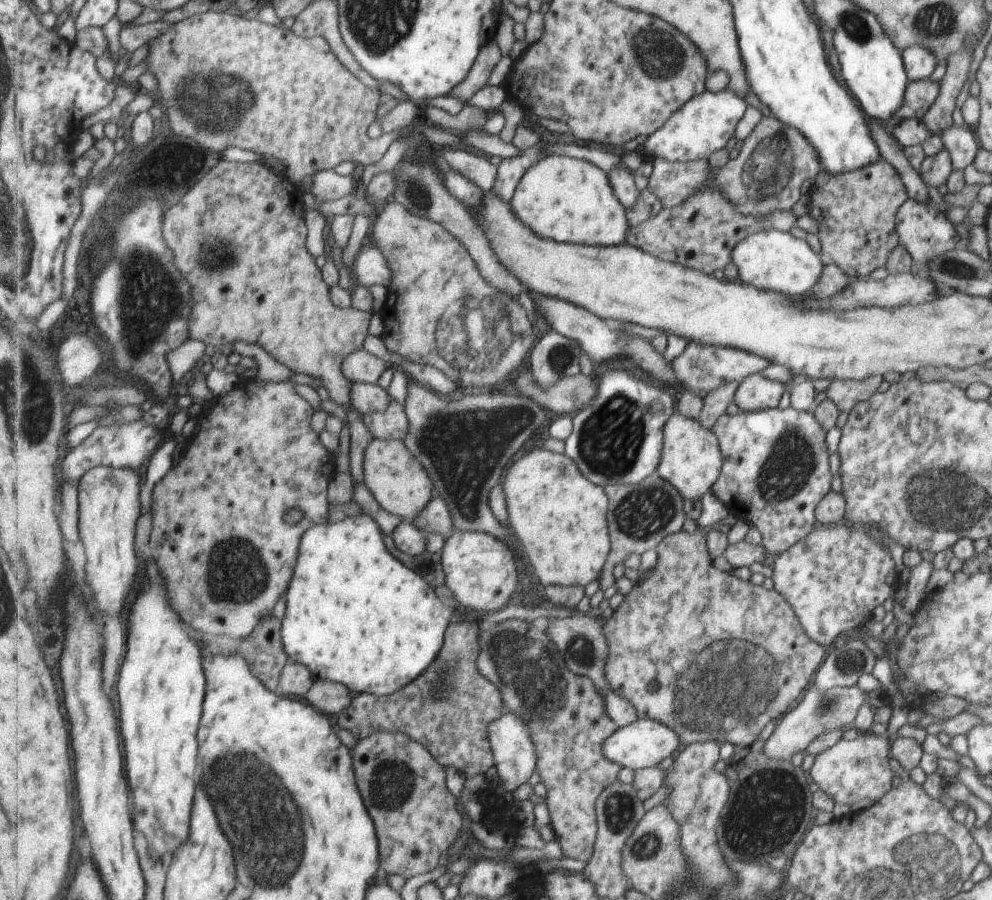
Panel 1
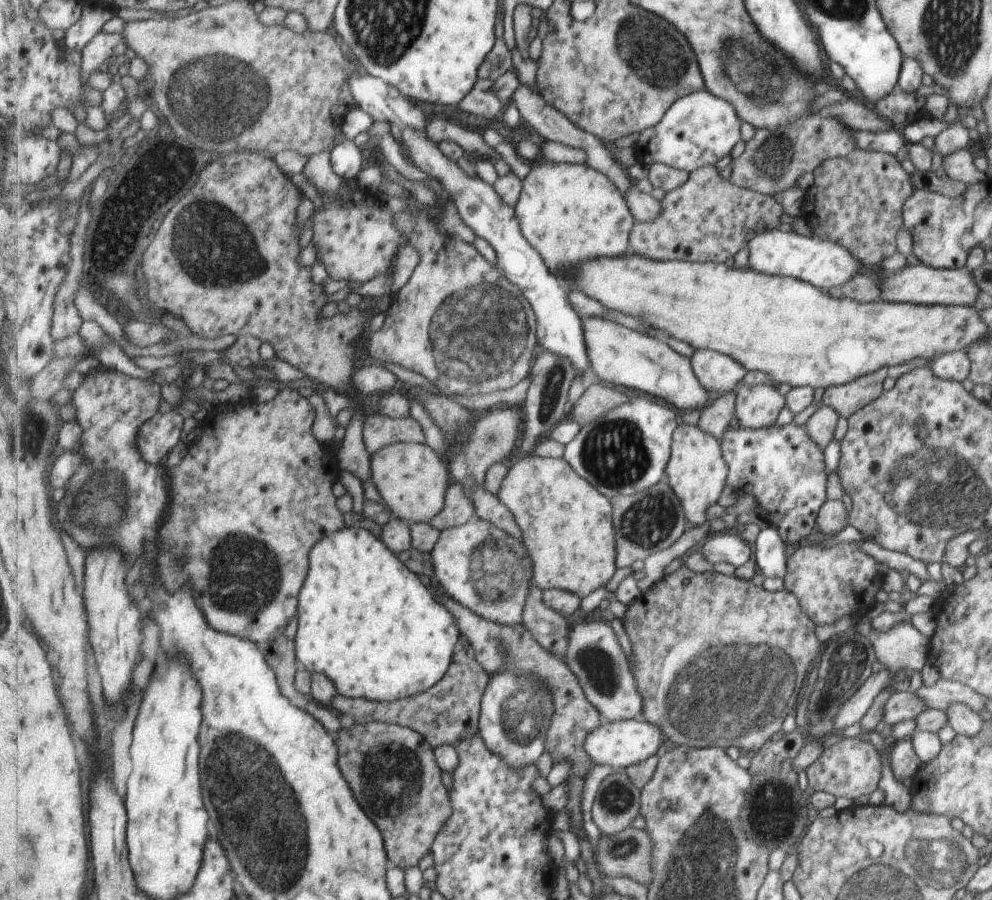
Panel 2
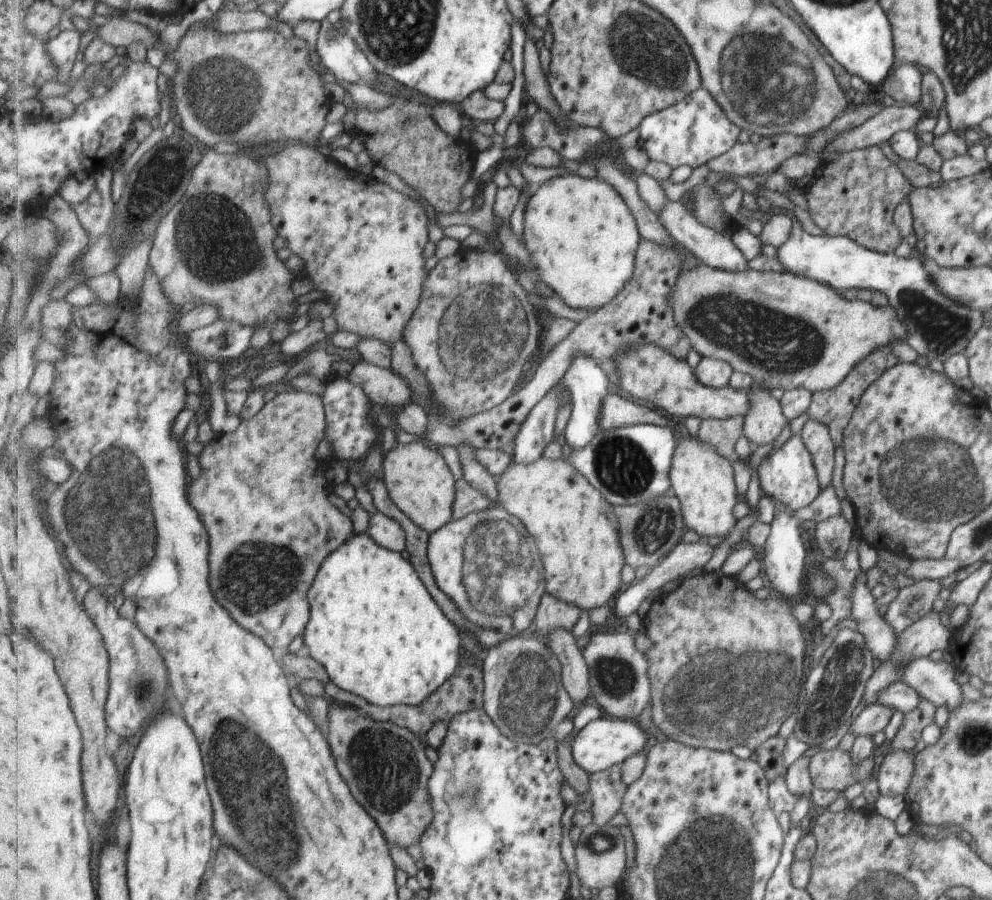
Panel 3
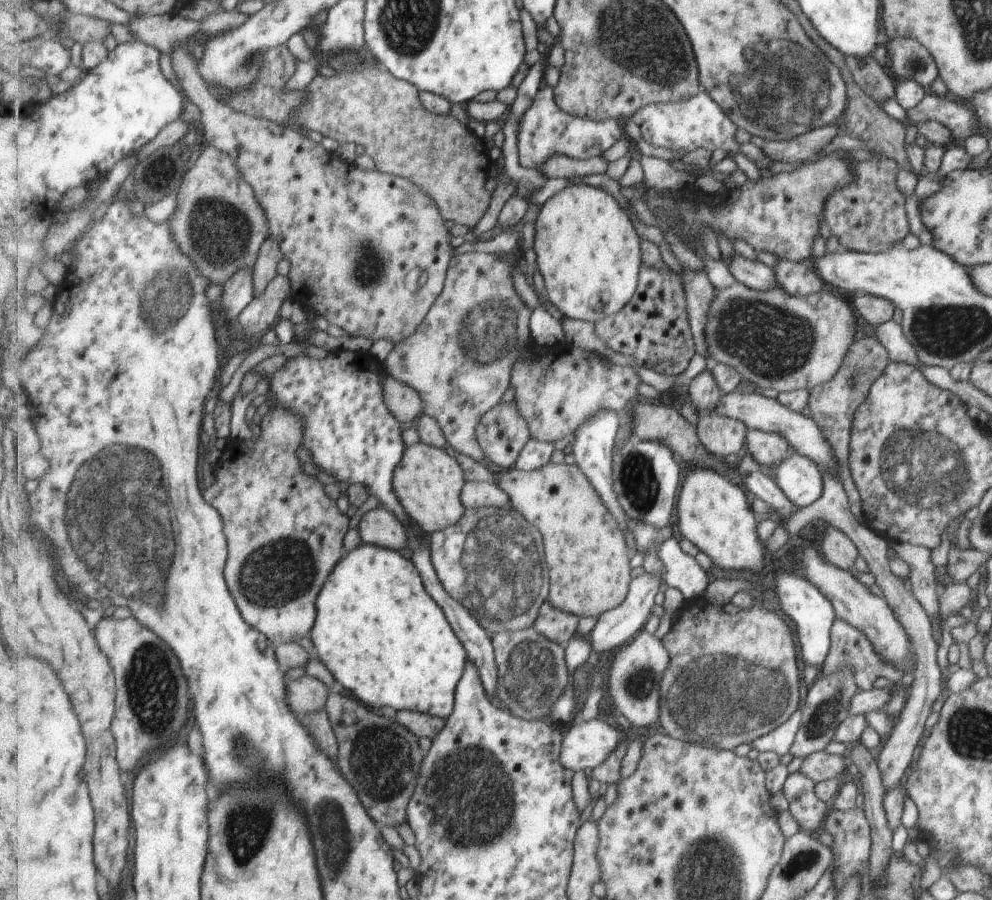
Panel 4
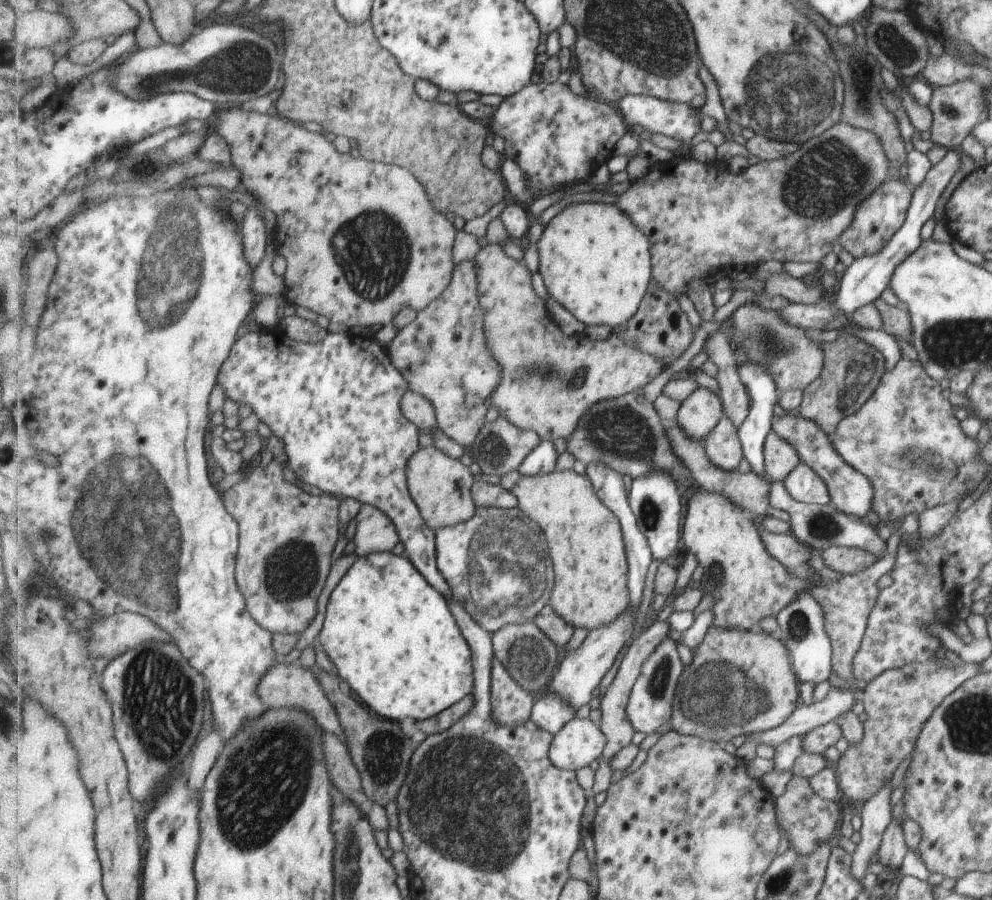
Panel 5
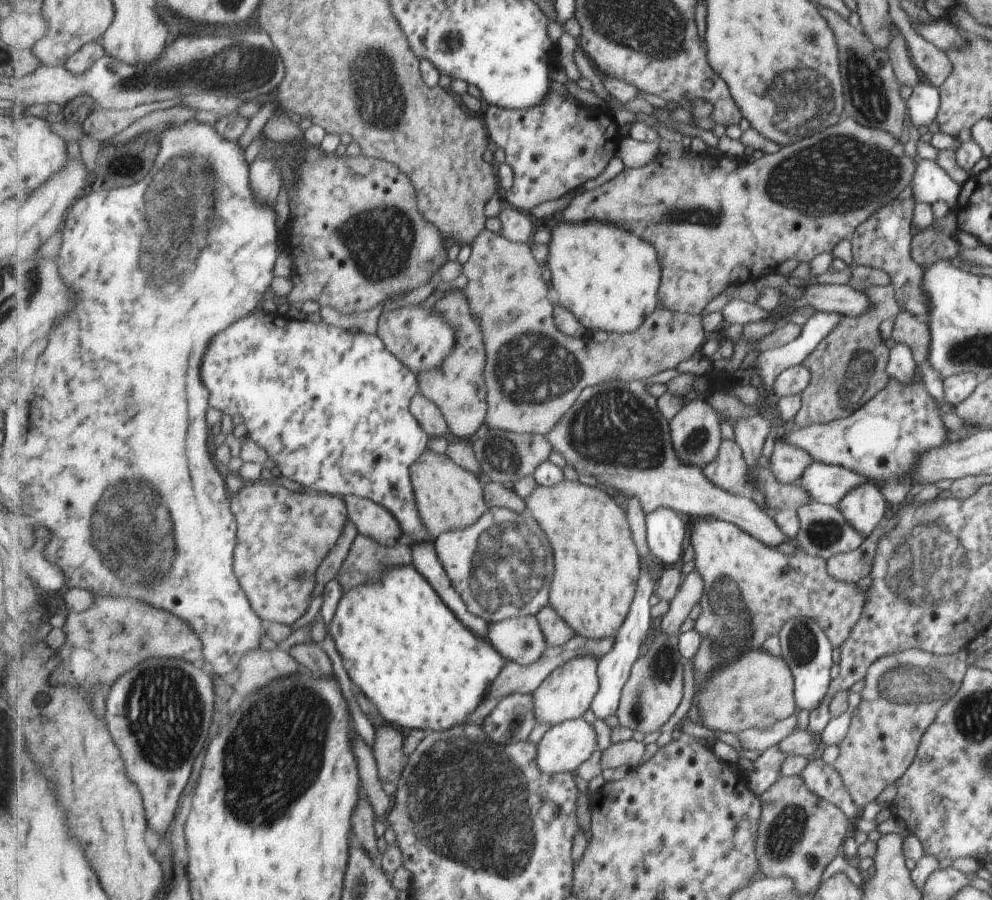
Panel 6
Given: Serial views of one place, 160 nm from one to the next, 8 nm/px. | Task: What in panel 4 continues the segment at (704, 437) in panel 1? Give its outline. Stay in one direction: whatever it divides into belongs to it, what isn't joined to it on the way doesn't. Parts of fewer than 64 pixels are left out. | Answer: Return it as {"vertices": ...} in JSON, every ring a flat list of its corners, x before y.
{"vertices":[[701,465,691,466,677,496,677,530,682,538,692,542,719,568,747,572,761,570,763,550,758,536,755,536,755,520,747,508,741,488,735,480,731,482,731,476]]}

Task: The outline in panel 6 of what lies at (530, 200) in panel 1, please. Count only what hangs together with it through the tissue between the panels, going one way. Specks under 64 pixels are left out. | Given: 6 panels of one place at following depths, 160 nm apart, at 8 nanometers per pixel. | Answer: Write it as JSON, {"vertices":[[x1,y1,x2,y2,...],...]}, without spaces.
{"vertices":[[561,221,550,233,545,265,548,281,558,294,559,304,568,309,585,329,604,330,608,334,632,333,655,312,657,301,660,301,659,292,664,274,659,253,651,241,617,223,607,221]]}

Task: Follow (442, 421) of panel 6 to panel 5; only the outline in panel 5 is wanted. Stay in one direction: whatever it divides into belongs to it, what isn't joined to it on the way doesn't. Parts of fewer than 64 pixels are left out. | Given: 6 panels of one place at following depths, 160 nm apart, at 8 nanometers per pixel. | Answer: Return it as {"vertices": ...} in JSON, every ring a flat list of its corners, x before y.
{"vertices":[[409,390,404,394,402,411,423,433,431,433,437,428,437,415,433,403,422,394]]}

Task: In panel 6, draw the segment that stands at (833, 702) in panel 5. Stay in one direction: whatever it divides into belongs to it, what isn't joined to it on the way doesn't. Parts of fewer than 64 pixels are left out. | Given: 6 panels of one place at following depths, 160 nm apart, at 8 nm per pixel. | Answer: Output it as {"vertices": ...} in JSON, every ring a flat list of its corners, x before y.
{"vertices":[[793,715,764,729,749,727,749,730,742,730,737,738,742,749,762,752,770,746,777,745,780,740,797,730,795,726,797,726,797,717]]}

